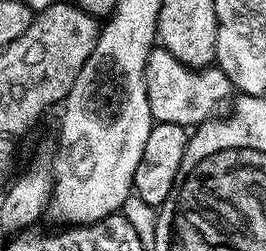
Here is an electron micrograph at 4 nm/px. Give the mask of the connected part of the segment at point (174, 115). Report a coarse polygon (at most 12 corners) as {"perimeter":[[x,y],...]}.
{"perimeter":[[152,47],[144,82],[153,121],[187,129],[234,96],[215,66]]}

